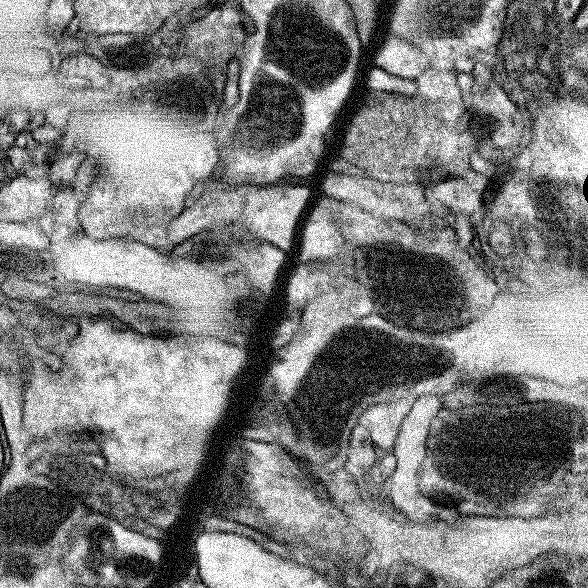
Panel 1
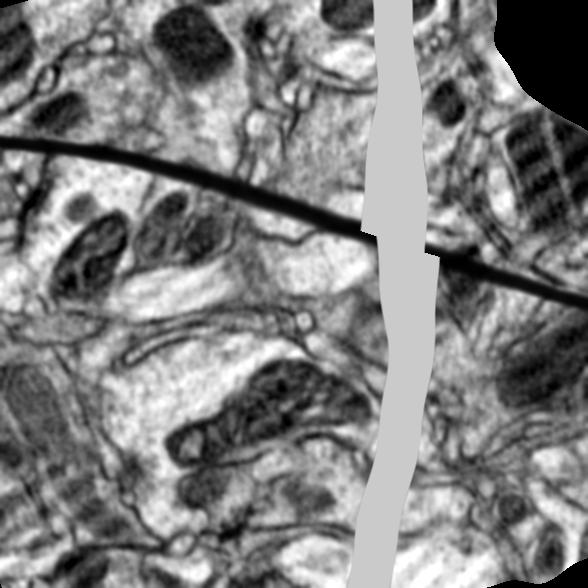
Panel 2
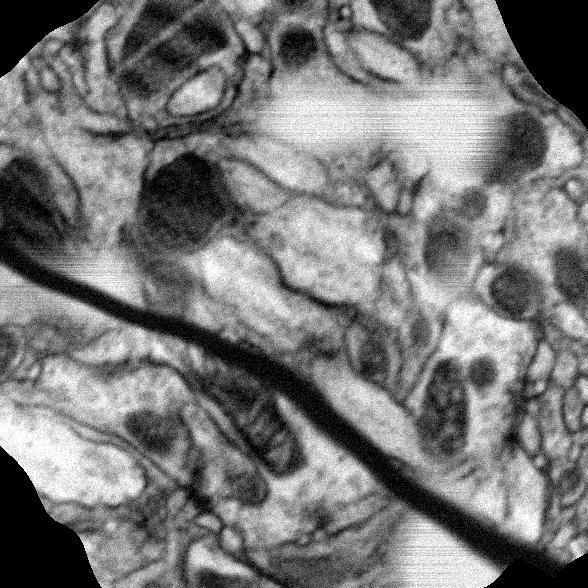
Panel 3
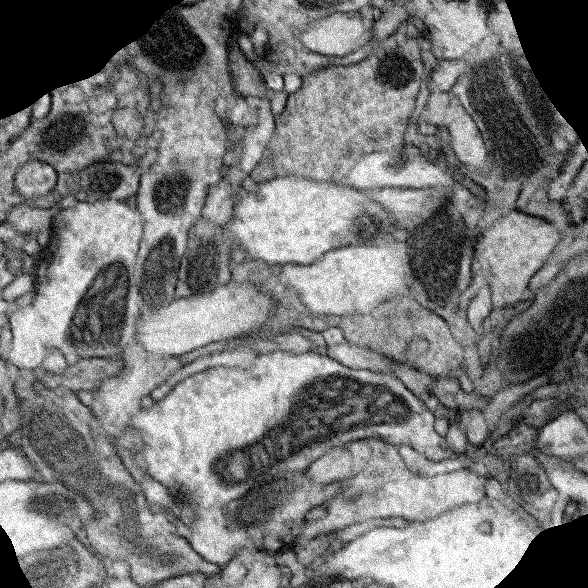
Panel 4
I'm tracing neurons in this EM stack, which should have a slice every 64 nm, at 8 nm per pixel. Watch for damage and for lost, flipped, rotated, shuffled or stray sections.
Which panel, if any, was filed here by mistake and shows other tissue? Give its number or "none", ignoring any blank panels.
none

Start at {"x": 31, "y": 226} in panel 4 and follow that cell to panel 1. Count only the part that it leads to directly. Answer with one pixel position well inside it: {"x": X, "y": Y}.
{"x": 63, "y": 166}

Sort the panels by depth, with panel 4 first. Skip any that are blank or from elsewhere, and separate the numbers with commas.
4, 2, 3, 1

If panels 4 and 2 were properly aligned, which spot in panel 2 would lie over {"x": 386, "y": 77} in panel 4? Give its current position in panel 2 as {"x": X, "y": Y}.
{"x": 437, "y": 111}

